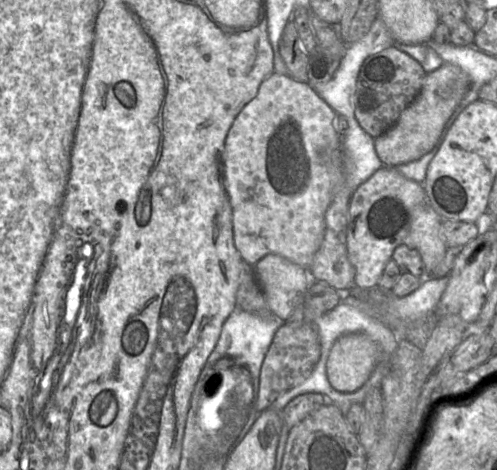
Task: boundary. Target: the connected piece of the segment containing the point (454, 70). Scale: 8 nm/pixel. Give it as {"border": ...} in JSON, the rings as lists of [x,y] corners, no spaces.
{"border":[[[447,63],[427,73],[418,96],[404,109],[392,127],[374,139],[375,151],[383,166],[394,167],[413,162],[430,152],[469,87],[468,75],[458,66]]]}

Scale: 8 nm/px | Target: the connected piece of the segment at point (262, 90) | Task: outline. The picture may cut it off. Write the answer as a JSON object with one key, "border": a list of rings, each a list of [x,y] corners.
{"border":[[[272,73],[260,85],[257,95],[235,118],[225,140],[223,151],[223,185],[232,209],[233,240],[236,249],[246,264],[253,266],[268,254],[277,254],[291,262],[309,269],[313,257],[319,249],[325,232],[325,212],[336,192],[336,185],[342,180],[344,159],[342,138],[334,128],[335,111],[323,100],[318,92],[306,82],[300,82],[288,74]]]}

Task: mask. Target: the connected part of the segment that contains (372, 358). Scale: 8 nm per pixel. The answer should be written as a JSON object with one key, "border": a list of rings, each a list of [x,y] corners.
{"border":[[[353,332],[333,344],[326,363],[327,378],[339,392],[354,392],[365,385],[378,362],[380,347],[368,335]]]}

